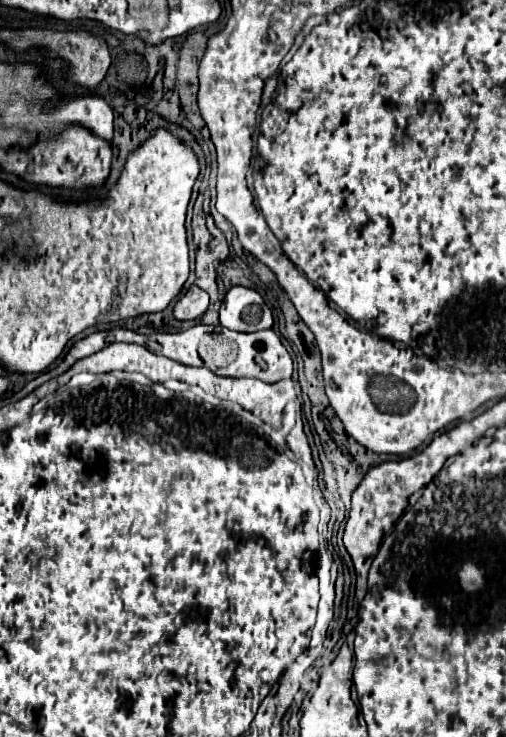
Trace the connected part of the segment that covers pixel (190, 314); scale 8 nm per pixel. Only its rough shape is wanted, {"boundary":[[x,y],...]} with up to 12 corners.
{"boundary":[[192,286],[174,306],[176,320],[198,320],[208,294]]}

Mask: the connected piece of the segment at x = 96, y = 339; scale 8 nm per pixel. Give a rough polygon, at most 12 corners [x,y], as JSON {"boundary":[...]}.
{"boundary":[[96,332],[78,340],[66,358],[52,370],[64,374],[76,360],[106,348],[112,332]]}

